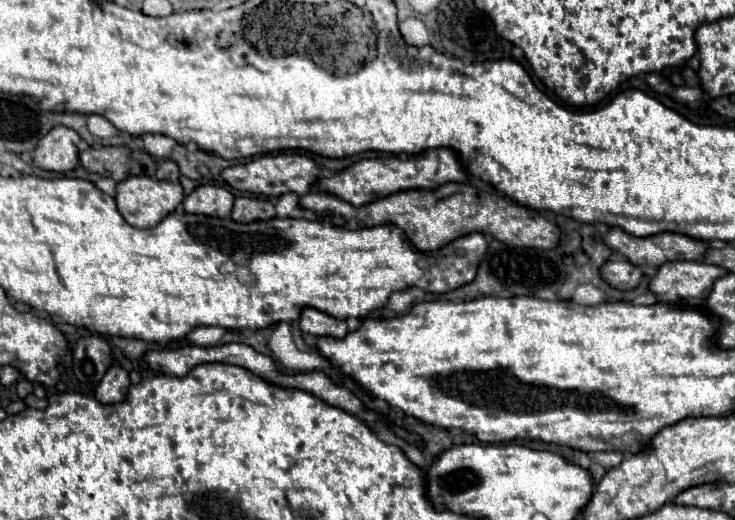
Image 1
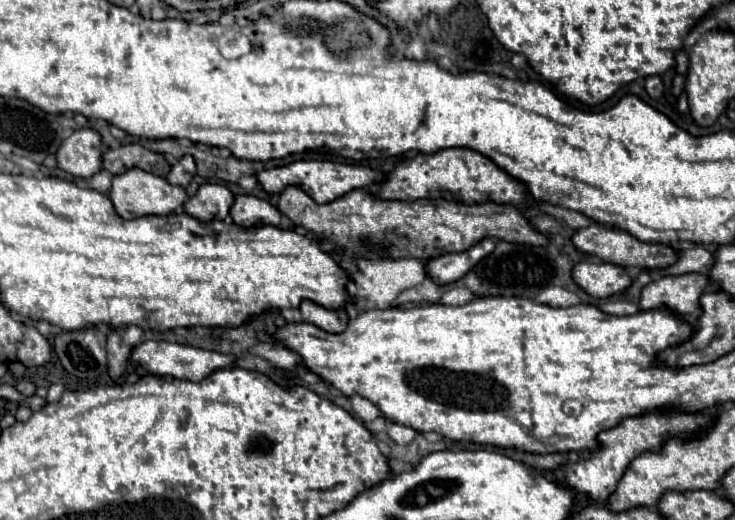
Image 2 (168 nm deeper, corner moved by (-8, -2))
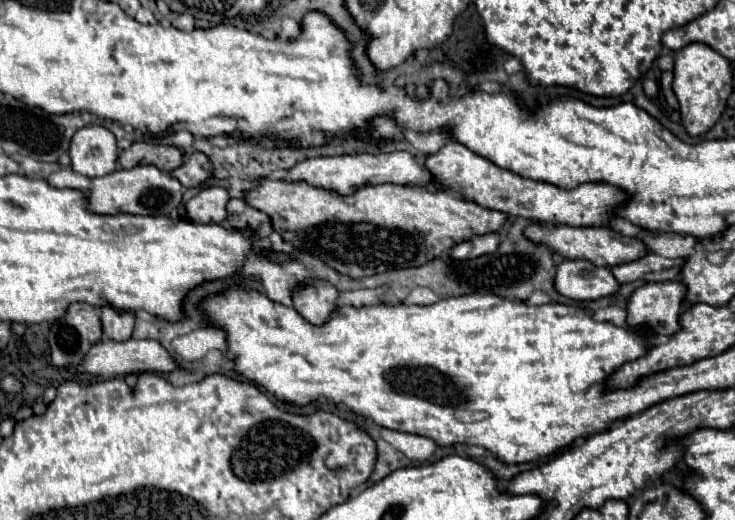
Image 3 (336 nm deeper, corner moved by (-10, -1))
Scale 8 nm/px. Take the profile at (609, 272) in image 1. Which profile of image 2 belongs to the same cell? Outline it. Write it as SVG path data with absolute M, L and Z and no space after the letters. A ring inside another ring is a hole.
M582 262L574 266L574 280L594 298L608 298L632 284L626 268L610 262Z

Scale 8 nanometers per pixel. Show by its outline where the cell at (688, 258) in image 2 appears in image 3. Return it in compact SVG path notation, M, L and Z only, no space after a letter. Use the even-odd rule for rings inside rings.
M648 253L636 261L622 263L612 267L614 279L624 285L632 281L674 281L678 279L678 271L682 267L684 259L666 259L656 253Z

